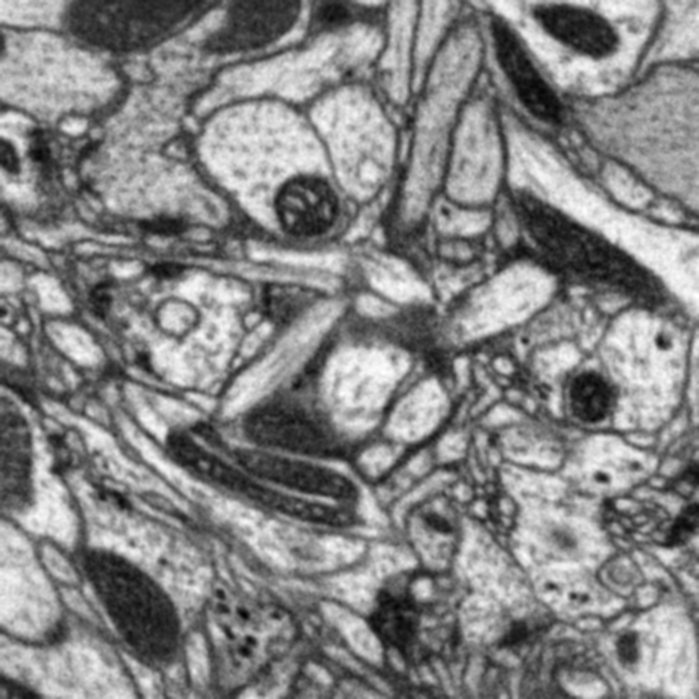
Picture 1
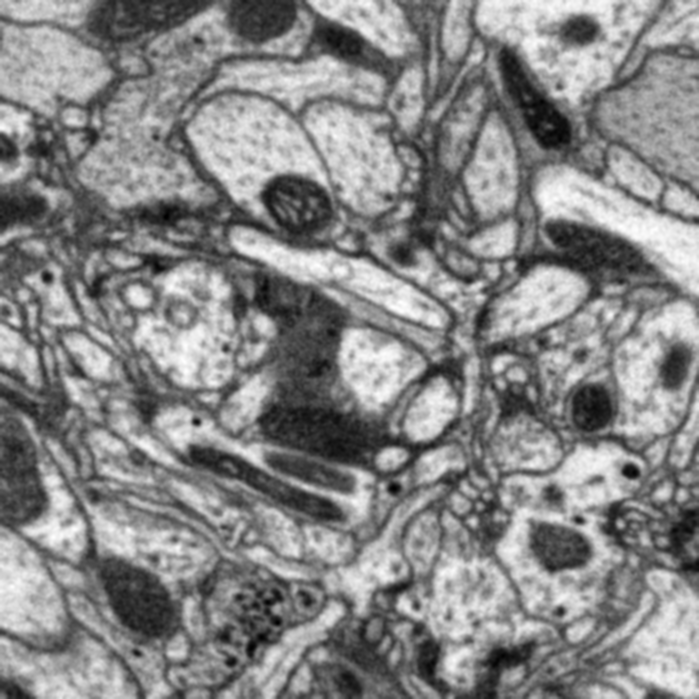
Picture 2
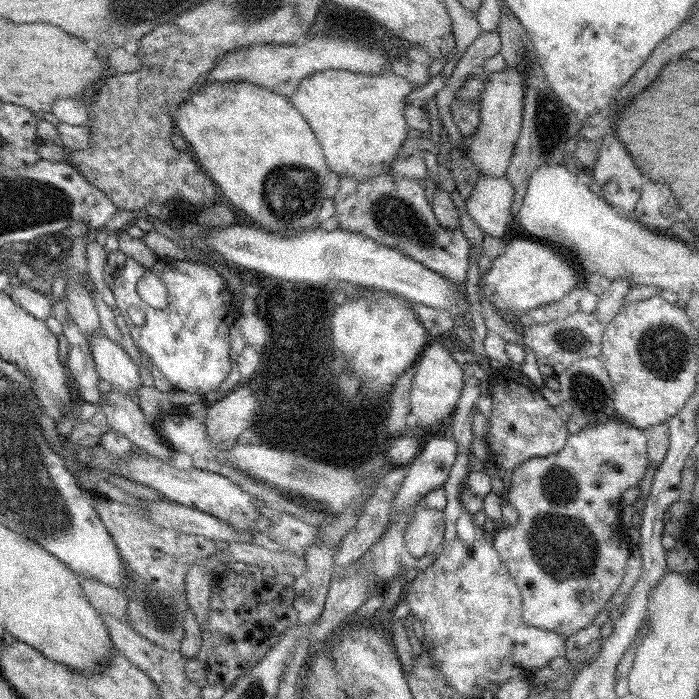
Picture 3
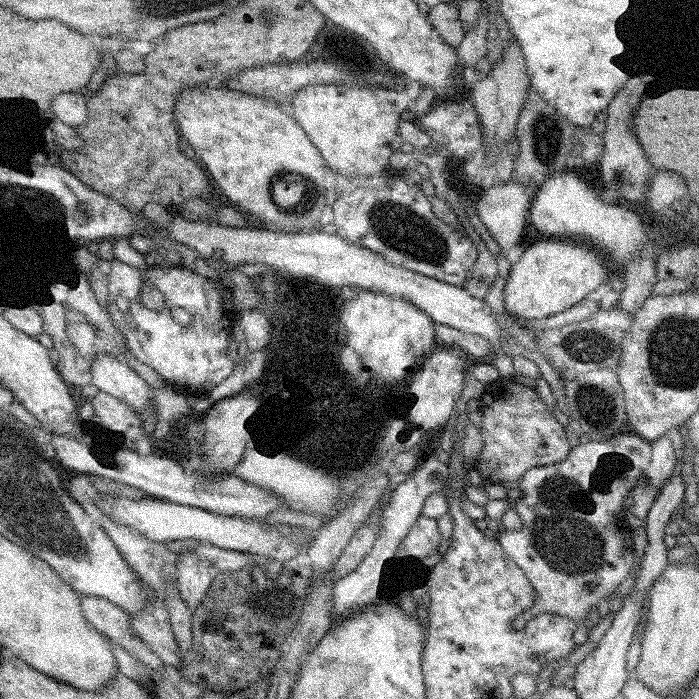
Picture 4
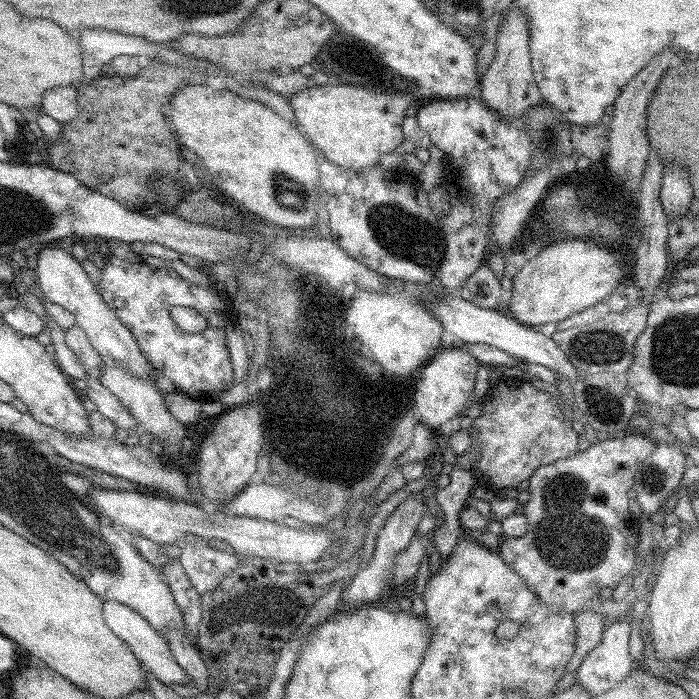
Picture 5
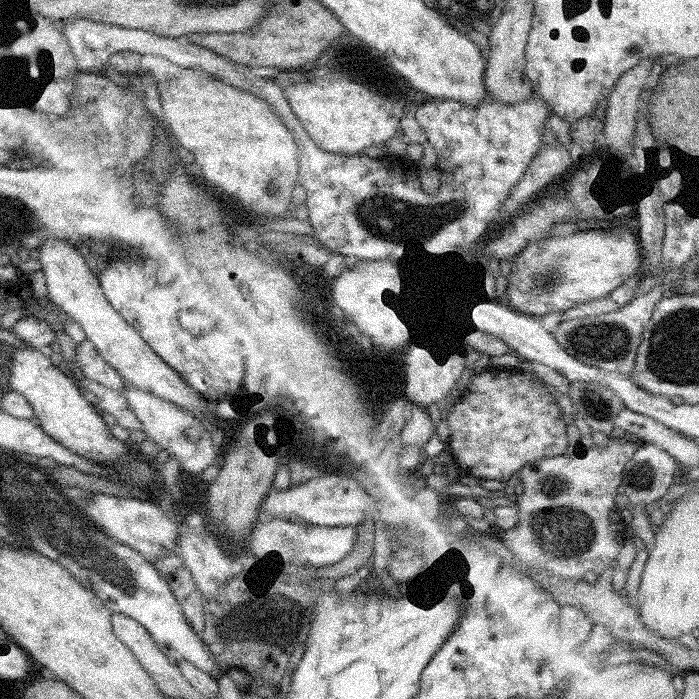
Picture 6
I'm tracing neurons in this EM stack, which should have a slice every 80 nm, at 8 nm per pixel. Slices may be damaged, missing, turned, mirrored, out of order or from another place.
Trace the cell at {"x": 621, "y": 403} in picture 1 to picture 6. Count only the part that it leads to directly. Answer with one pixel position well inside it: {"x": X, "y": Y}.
{"x": 680, "y": 352}

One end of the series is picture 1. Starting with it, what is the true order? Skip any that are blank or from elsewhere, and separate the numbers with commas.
1, 2, 3, 4, 5, 6

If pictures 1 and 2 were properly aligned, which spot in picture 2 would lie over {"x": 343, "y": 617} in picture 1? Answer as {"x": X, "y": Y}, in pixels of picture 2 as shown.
{"x": 333, "y": 612}

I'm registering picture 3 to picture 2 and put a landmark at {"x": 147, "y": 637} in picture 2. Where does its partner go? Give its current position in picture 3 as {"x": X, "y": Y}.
{"x": 163, "y": 641}

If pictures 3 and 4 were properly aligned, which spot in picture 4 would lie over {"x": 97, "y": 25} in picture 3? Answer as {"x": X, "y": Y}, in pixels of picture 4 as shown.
{"x": 103, "y": 25}

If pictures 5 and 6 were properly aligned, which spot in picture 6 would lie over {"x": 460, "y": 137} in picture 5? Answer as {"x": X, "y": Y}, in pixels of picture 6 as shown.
{"x": 457, "y": 132}

